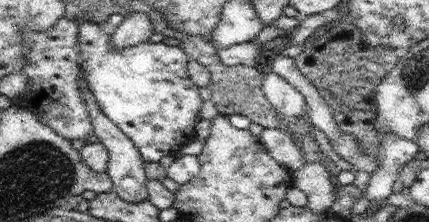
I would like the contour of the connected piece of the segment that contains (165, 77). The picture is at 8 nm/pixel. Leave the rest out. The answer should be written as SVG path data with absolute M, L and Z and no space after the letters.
M86 22L79 25L79 43L82 52L80 75L85 78L98 106L118 128L132 139L145 162L159 162L164 156L174 155L184 145L197 138L196 124L200 122L203 98L199 87L188 76L185 52L179 46L152 43L148 40L124 50L111 48L111 30L106 24Z

